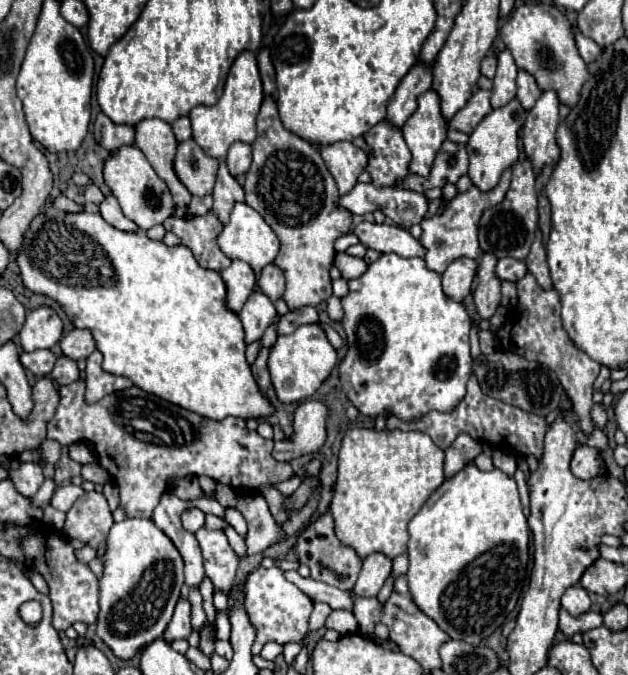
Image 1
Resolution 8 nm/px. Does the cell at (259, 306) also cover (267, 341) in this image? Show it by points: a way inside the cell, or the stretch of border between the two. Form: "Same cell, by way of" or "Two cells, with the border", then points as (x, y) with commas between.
Two cells, with the border (260, 341), (264, 332), (275, 320), (275, 317), (278, 314)

